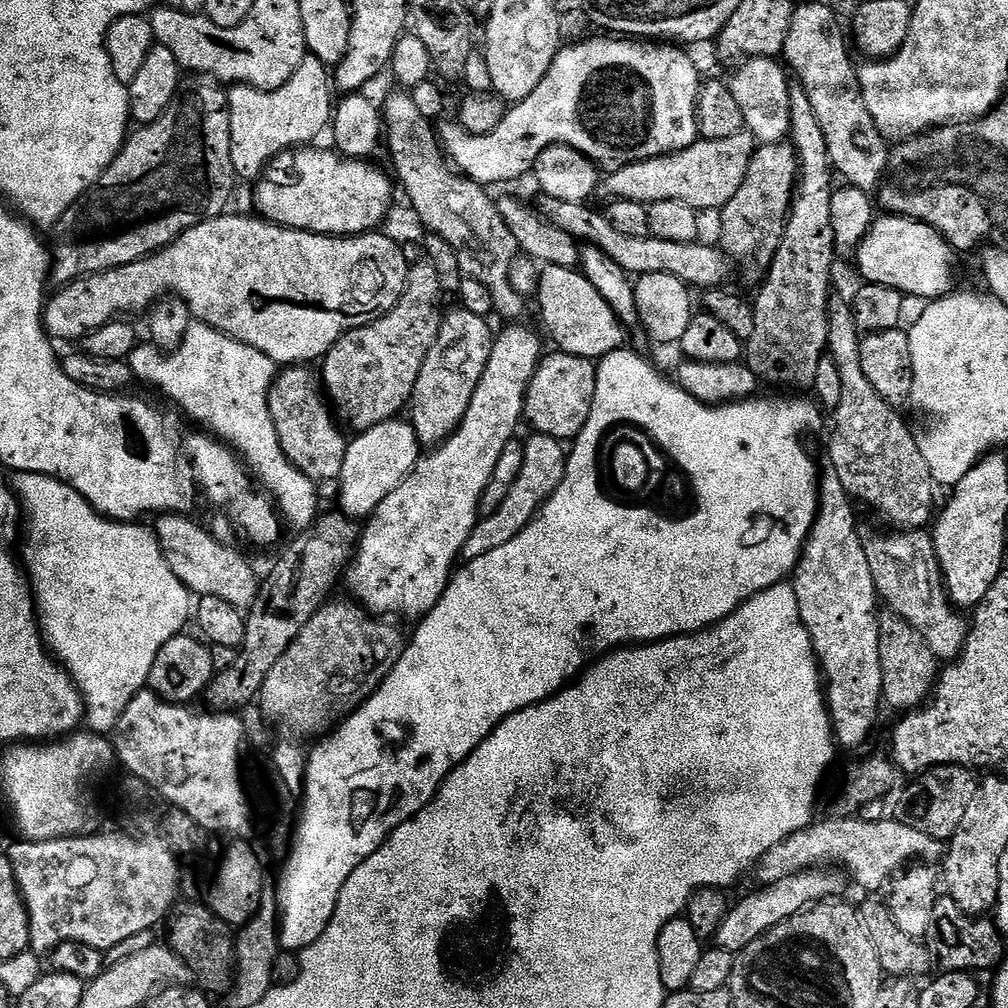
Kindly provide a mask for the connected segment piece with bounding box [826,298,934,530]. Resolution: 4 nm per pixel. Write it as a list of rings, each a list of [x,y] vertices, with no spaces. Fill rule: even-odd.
[[[832,298],[828,301],[828,326],[826,352],[832,357],[834,366],[838,366],[838,374],[842,378],[842,402],[838,402],[834,410],[836,429],[832,432],[832,445],[828,448],[828,456],[832,459],[831,471],[838,474],[853,501],[861,500],[874,511],[881,512],[893,524],[893,529],[927,529],[934,516],[934,483],[922,456],[917,433],[908,429],[897,409],[878,398],[878,390],[874,390],[866,379],[860,357],[862,333],[855,325],[847,299]]]

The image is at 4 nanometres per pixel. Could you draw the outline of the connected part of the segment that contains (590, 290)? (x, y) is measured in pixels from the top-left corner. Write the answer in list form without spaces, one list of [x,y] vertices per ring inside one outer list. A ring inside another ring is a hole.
[[[541,267],[539,283],[535,285],[534,291],[540,299],[540,316],[556,343],[553,345],[559,351],[598,362],[606,354],[625,347],[626,329],[614,314],[614,310],[610,310],[610,302],[606,302],[606,298],[602,298],[602,294],[598,294],[594,286],[590,286],[583,272],[575,267]]]

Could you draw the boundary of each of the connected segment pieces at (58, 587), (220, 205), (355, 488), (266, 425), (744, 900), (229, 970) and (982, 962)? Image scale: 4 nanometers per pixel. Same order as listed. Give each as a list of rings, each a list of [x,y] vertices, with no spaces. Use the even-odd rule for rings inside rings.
[[[21,472],[15,479],[14,491],[22,509],[22,516],[25,521],[28,519],[28,545],[24,548],[22,564],[26,569],[26,576],[30,581],[32,595],[36,602],[40,635],[44,637],[48,651],[68,671],[76,688],[83,696],[87,727],[97,734],[115,733],[118,718],[122,718],[126,706],[130,706],[130,702],[139,692],[145,691],[148,675],[154,666],[154,658],[158,658],[158,650],[162,650],[162,646],[166,646],[166,642],[170,642],[170,638],[179,636],[185,631],[184,623],[187,620],[189,623],[194,612],[194,597],[187,586],[178,582],[178,577],[174,575],[174,570],[170,570],[166,558],[162,558],[162,550],[158,546],[155,531],[151,527],[143,528],[143,523],[140,522],[109,520],[107,516],[96,512],[94,506],[90,506],[90,502],[86,502],[86,498],[82,498],[82,494],[78,494],[78,490],[74,490],[68,484],[63,484],[61,480],[55,480],[52,476]]]
[[[188,74],[183,77],[170,102],[170,106],[153,124],[146,124],[137,127],[124,141],[124,147],[114,158],[114,162],[109,166],[86,195],[78,198],[66,214],[54,225],[54,231],[50,239],[50,280],[56,286],[72,284],[76,280],[83,280],[85,276],[92,275],[93,272],[105,272],[111,268],[121,268],[135,260],[143,260],[149,254],[159,252],[160,249],[168,247],[186,230],[198,226],[203,220],[209,220],[215,216],[225,215],[228,199],[232,196],[232,187],[238,184],[238,177],[234,170],[234,162],[230,158],[230,114],[228,113],[228,92],[222,87],[219,80],[213,79],[212,76],[198,76]]]
[[[397,418],[387,420],[370,430],[359,433],[348,445],[346,458],[342,462],[339,511],[360,522],[372,515],[372,511],[412,473],[412,467],[422,455],[422,445],[416,440],[411,423]]]
[[[192,322],[189,329],[186,330],[185,337],[182,338],[181,345],[174,351],[165,354],[151,342],[140,342],[137,343],[135,350],[126,357],[126,363],[130,366],[132,375],[137,381],[141,380],[142,383],[149,384],[152,388],[160,388],[161,394],[166,399],[173,400],[181,408],[179,411],[185,417],[188,415],[205,433],[227,444],[244,461],[244,466],[254,477],[255,483],[274,501],[287,527],[289,524],[290,527],[296,528],[292,530],[303,530],[316,521],[321,511],[320,500],[316,497],[317,485],[312,484],[288,461],[278,442],[278,436],[270,418],[268,391],[276,378],[278,365],[270,358],[266,358],[266,354],[245,344],[240,344],[234,338],[210,326]]]
[[[809,870],[794,874],[790,878],[782,878],[773,884],[757,887],[757,892],[742,897],[737,904],[735,902],[729,907],[725,920],[718,926],[714,937],[715,947],[738,954],[743,948],[750,946],[750,942],[778,926],[778,922],[786,922],[786,918],[798,914],[803,908],[811,908],[822,900],[843,897],[843,879],[845,880],[845,877],[836,870]]]
[[[204,902],[202,904],[177,903],[167,917],[167,924],[167,947],[171,948],[174,954],[178,954],[178,958],[182,958],[182,962],[188,967],[191,979],[205,993],[227,993],[233,985],[234,973],[237,971],[237,937],[234,935],[233,926],[212,912],[209,905]]]
[[[946,894],[941,895],[933,906],[926,940],[935,963],[943,971],[976,974],[987,968],[995,969],[1005,959],[1003,939],[1005,937],[997,928],[995,919],[966,915]]]

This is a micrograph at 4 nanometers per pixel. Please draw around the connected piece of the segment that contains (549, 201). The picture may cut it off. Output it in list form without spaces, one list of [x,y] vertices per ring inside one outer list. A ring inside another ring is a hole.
[[[541,195],[540,201],[534,204],[535,211],[545,220],[557,227],[558,230],[565,231],[577,242],[602,250],[606,258],[611,258],[613,262],[618,262],[622,270],[626,270],[633,277],[639,278],[648,274],[668,274],[680,279],[687,286],[693,289],[707,290],[721,287],[728,276],[730,261],[719,247],[712,248],[705,242],[687,244],[686,242],[666,242],[659,240],[654,235],[631,236],[622,234],[610,226],[610,222],[605,218],[603,211],[588,208],[587,203],[562,202],[556,198]]]

